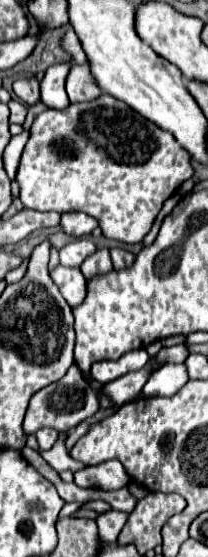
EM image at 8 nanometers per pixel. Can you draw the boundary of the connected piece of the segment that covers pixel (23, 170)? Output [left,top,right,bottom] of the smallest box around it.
[17,94,191,244]

